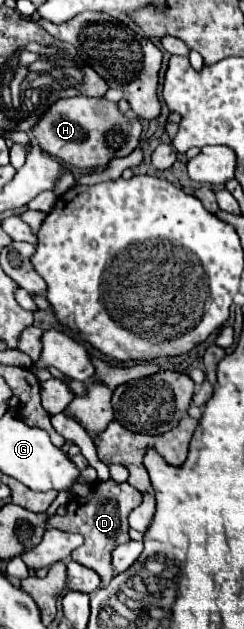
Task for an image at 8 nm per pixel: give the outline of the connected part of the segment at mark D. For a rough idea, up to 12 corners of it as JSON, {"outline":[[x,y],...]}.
{"outline":[[97,482],[49,524],[85,536],[71,560],[115,576],[111,552],[131,540],[127,516],[143,500],[127,482]]}

